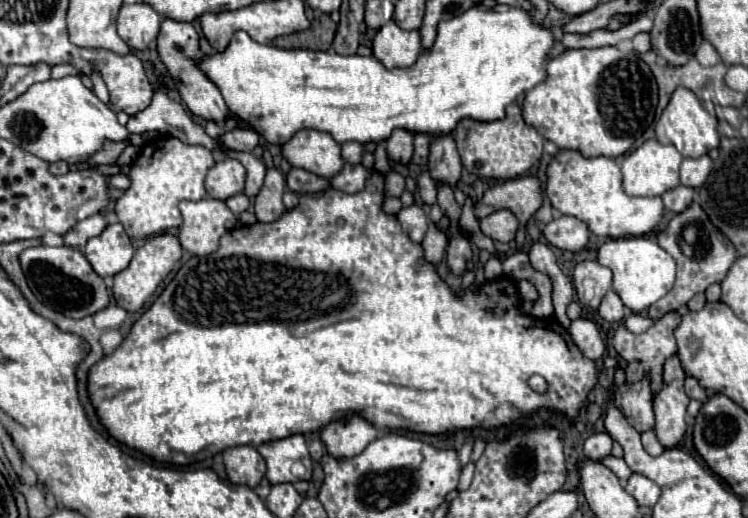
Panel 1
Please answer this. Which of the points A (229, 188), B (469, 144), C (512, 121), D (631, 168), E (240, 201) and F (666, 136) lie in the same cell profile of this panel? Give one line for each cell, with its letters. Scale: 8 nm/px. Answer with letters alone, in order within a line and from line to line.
A
B C
D
E
F

